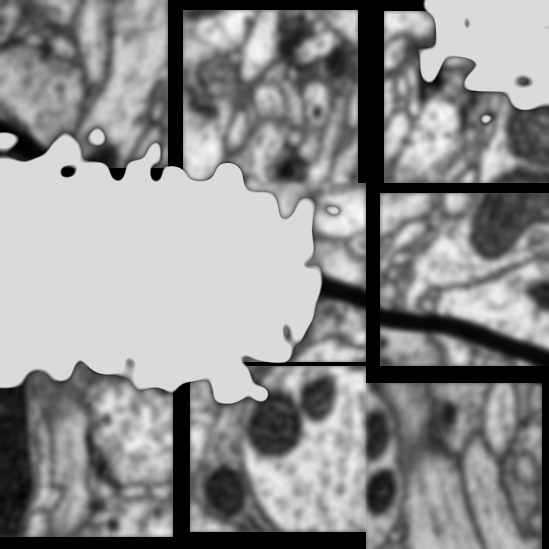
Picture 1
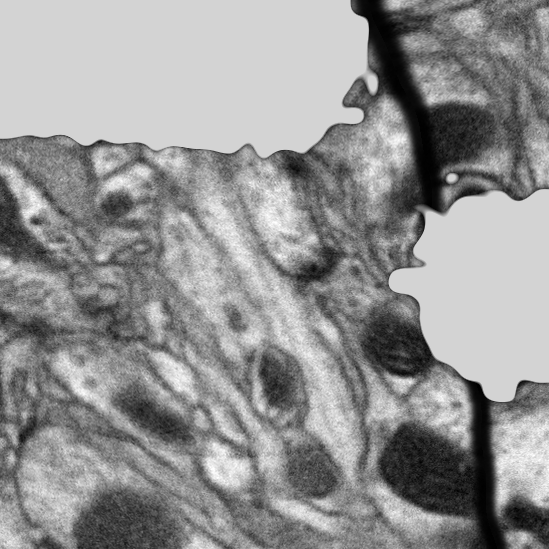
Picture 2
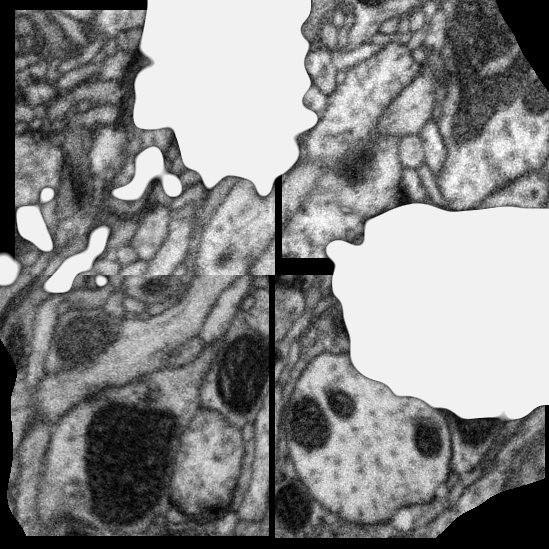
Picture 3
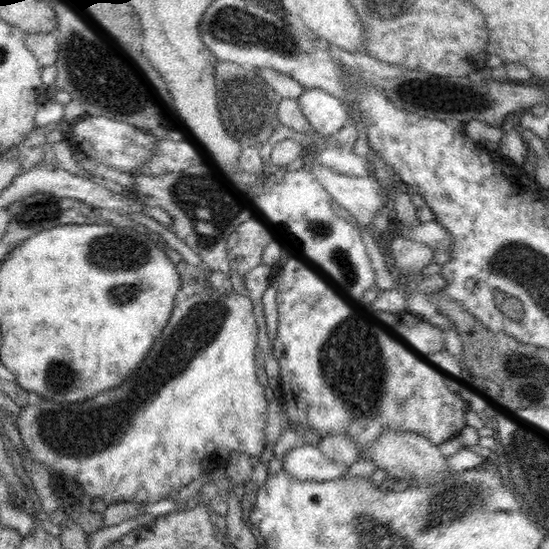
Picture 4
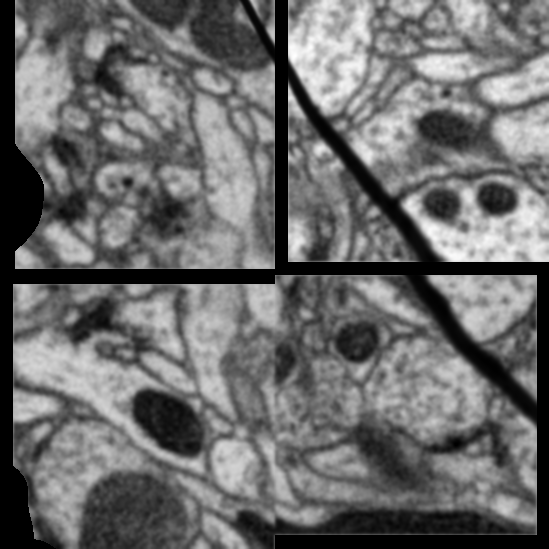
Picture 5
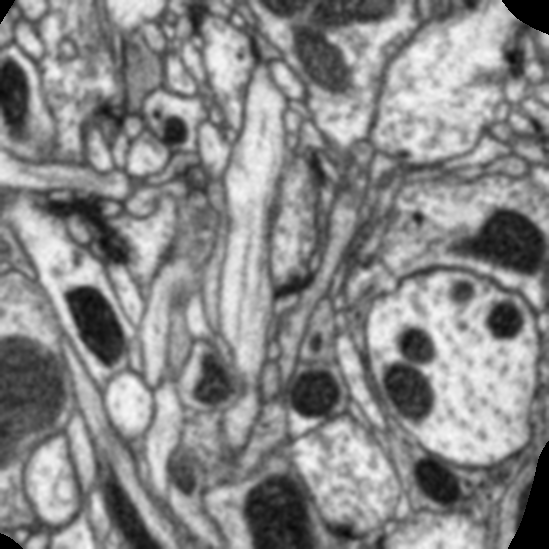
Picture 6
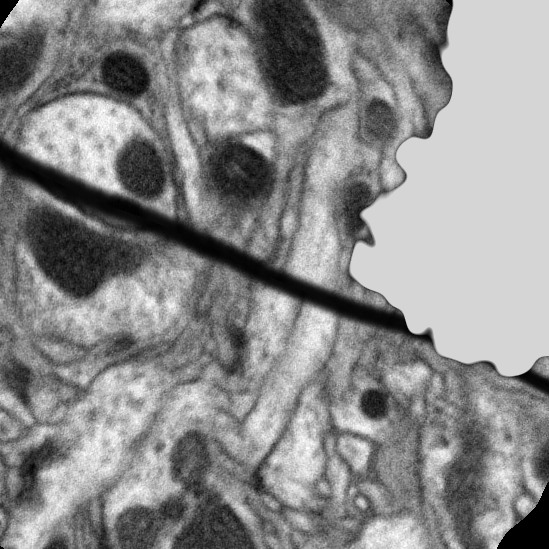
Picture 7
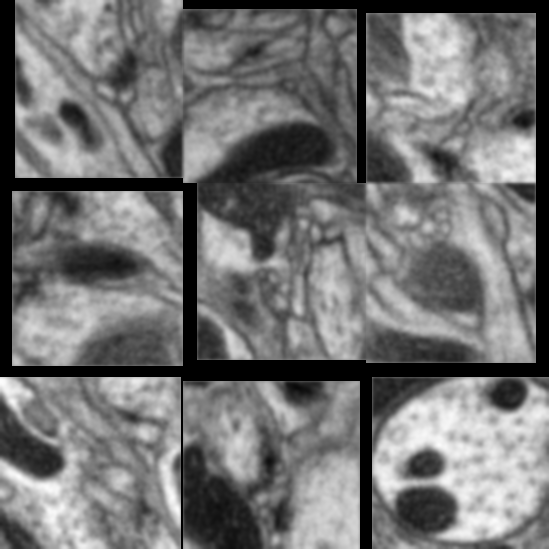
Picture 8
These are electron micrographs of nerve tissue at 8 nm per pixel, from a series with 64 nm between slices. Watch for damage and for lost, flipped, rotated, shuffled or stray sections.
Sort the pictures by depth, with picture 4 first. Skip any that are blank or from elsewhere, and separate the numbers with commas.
4, 8, 3, 2, 7, 6, 5, 1

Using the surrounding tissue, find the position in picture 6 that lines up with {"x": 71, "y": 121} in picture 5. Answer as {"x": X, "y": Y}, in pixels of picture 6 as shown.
{"x": 146, "y": 34}

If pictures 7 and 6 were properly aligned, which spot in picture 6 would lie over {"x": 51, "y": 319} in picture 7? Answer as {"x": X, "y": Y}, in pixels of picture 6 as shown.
{"x": 532, "y": 194}

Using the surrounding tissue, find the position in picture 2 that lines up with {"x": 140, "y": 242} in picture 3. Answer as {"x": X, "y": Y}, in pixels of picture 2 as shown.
{"x": 187, "y": 396}

